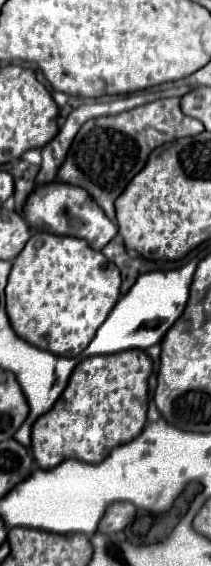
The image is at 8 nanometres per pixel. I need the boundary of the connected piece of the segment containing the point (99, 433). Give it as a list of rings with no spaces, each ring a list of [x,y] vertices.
[[[121,351],[83,359],[71,373],[69,385],[55,405],[31,429],[31,451],[41,469],[51,469],[65,459],[101,463],[111,449],[137,437],[147,421],[147,379],[153,371],[145,351]]]

